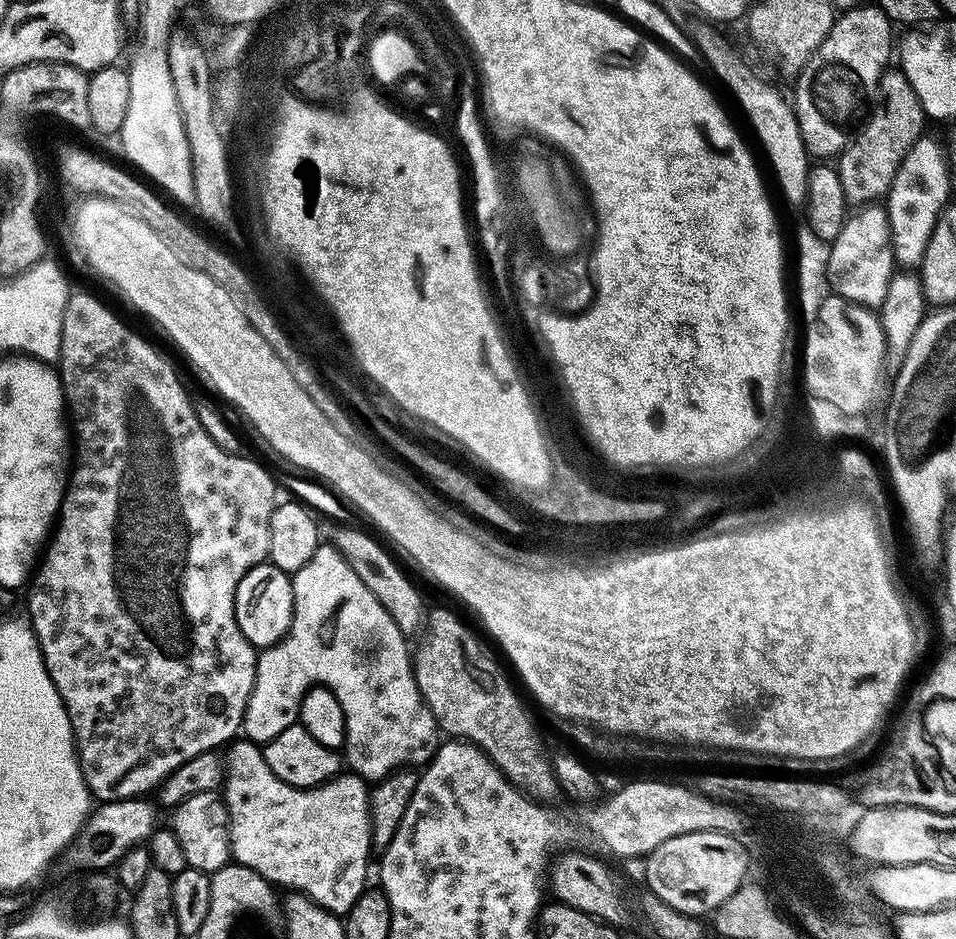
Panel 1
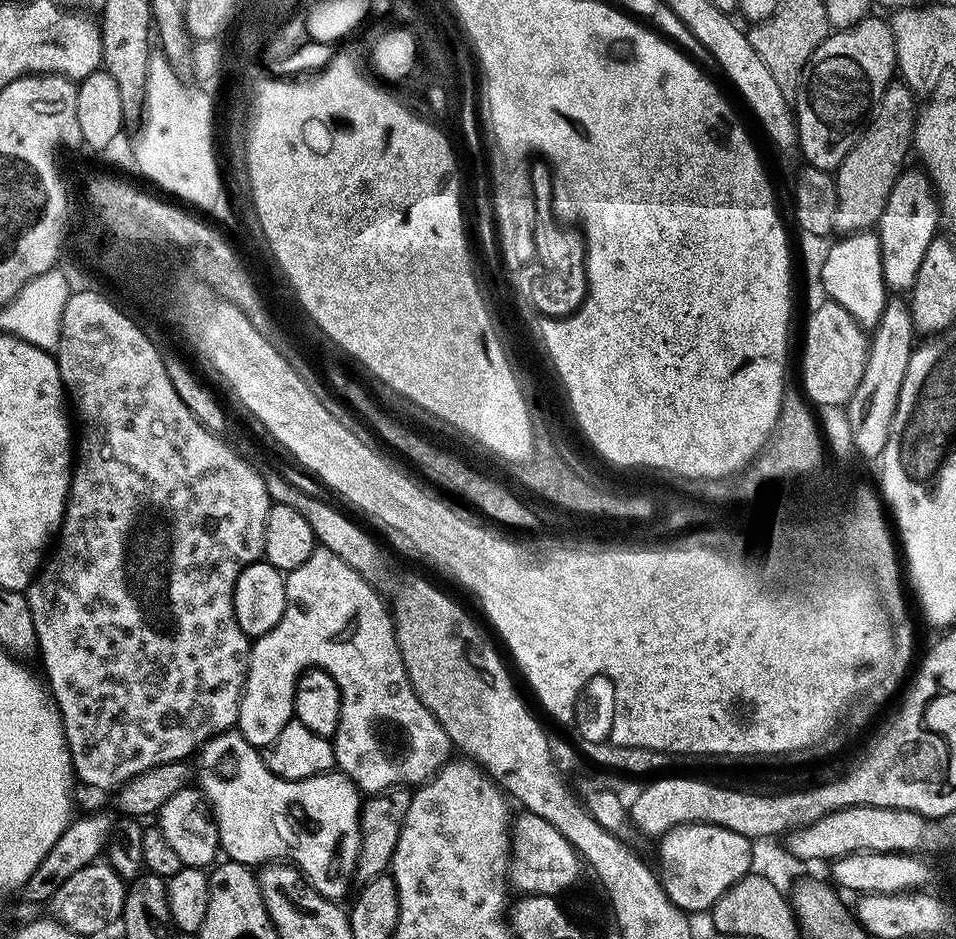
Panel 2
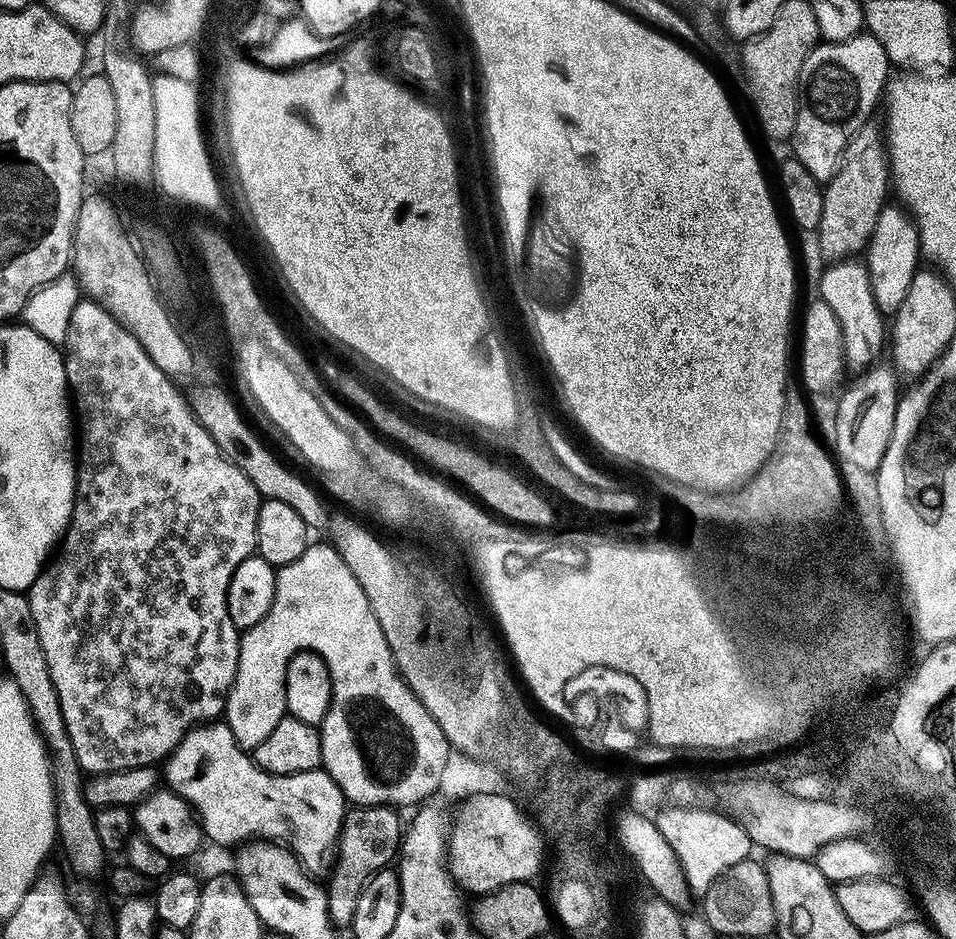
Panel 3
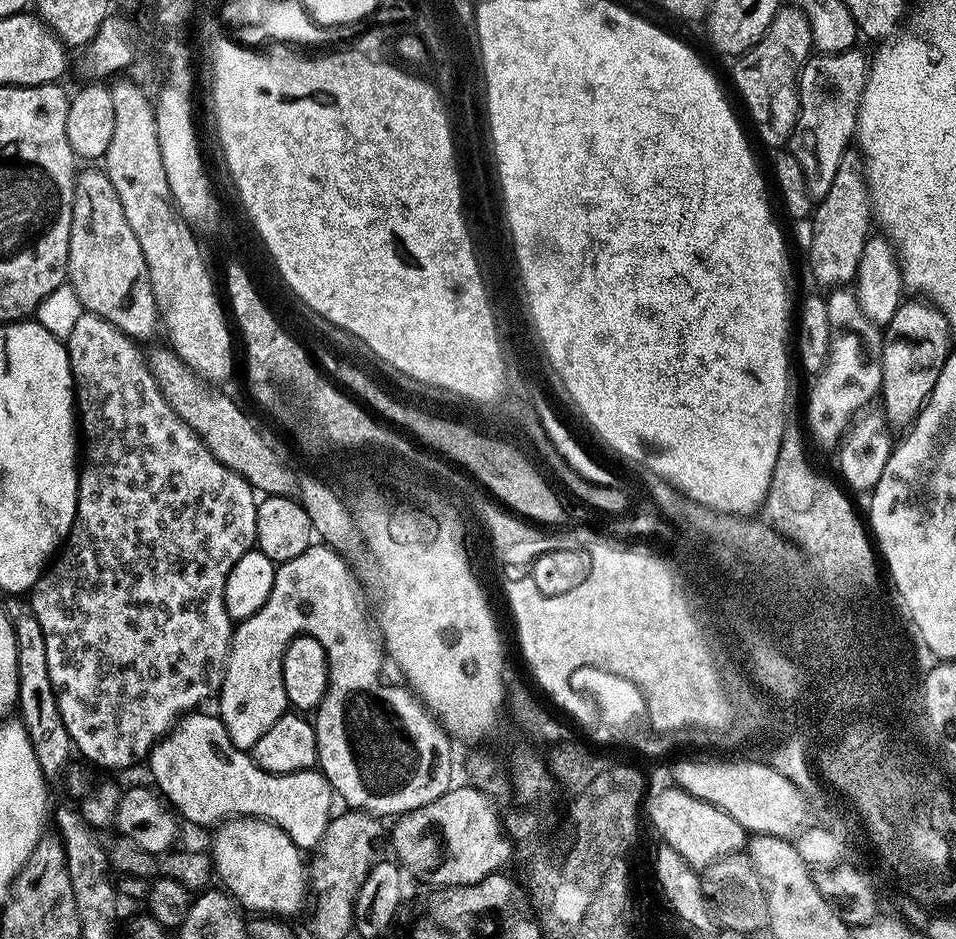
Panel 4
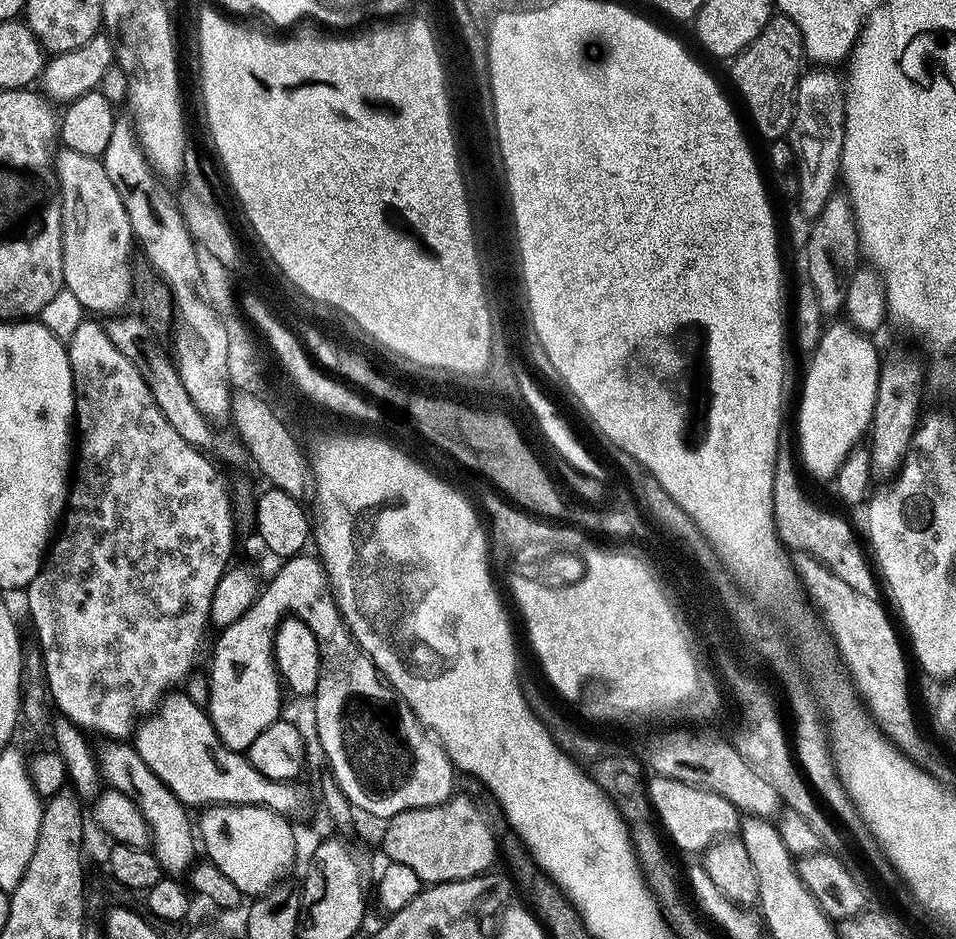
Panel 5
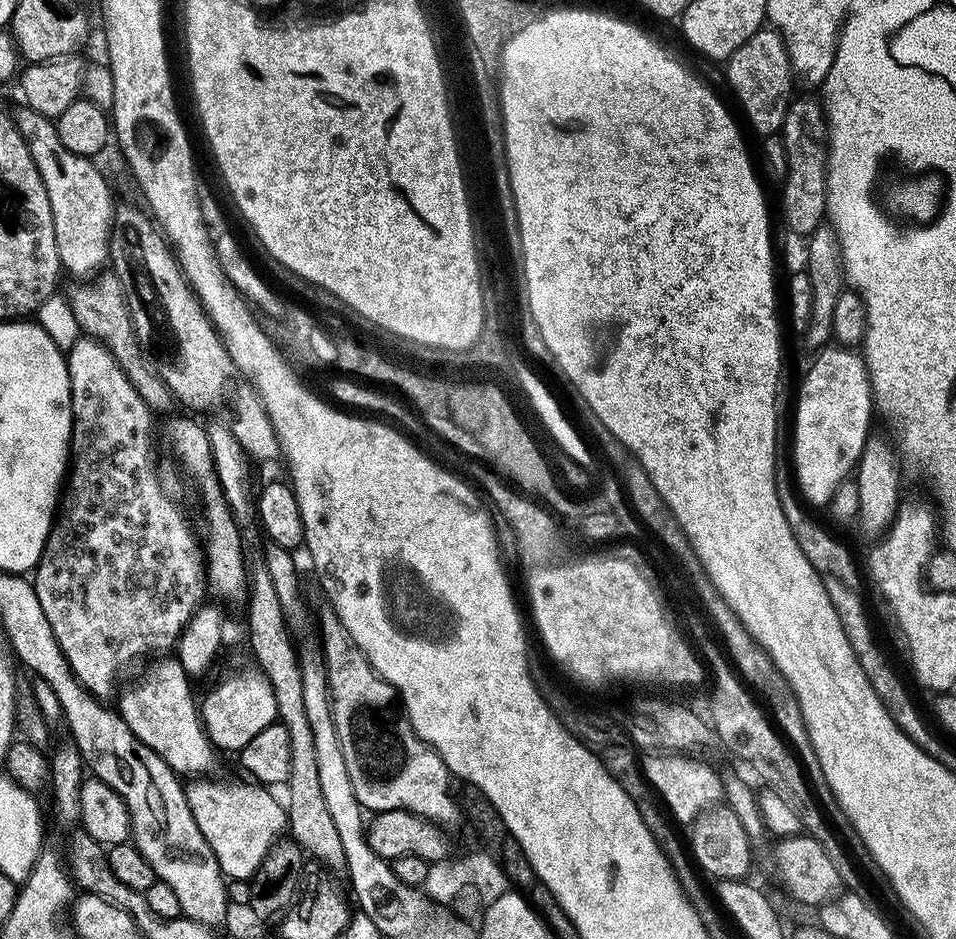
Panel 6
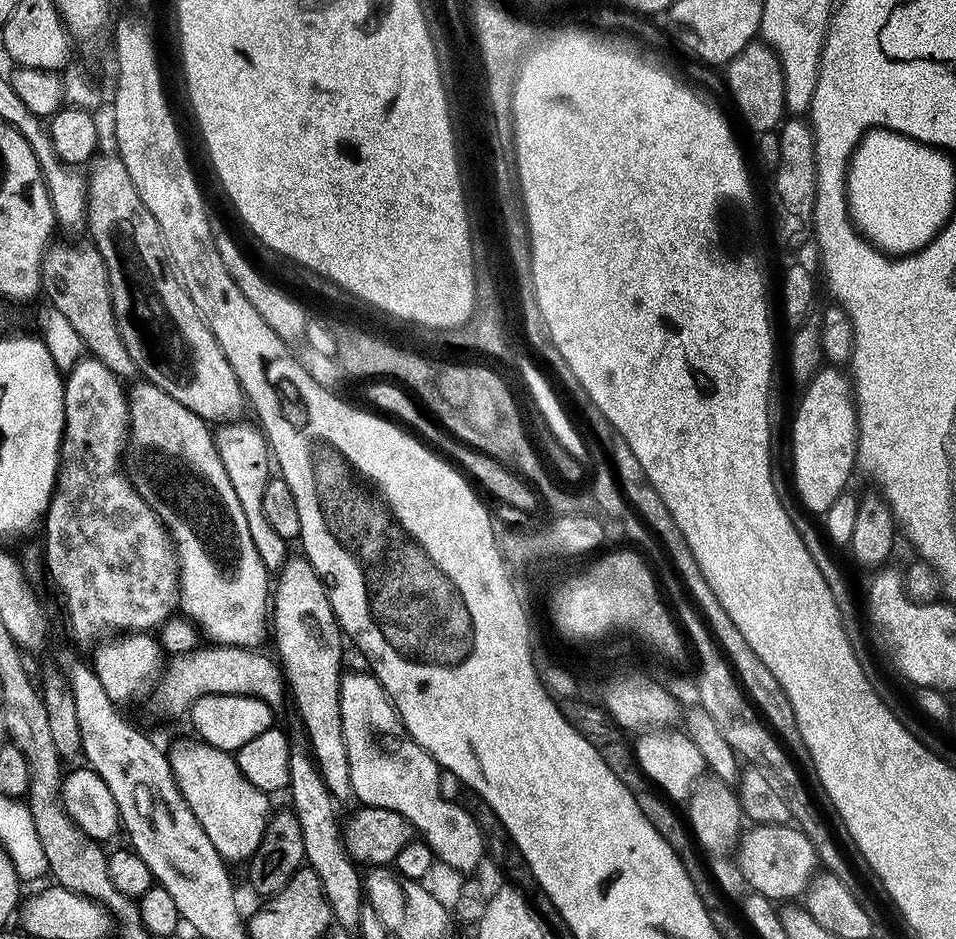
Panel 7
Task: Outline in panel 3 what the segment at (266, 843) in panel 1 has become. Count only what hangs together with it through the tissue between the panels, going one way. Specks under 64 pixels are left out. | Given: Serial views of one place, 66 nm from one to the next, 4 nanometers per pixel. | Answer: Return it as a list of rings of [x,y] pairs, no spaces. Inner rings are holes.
[[[209,722],[192,728],[182,738],[182,742],[178,742],[163,768],[162,776],[168,779],[167,787],[192,807],[205,837],[224,848],[235,849],[257,838],[264,842],[275,842],[289,849],[309,873],[317,874],[324,868],[324,855],[328,847],[331,844],[333,847],[334,842],[339,841],[340,827],[344,825],[346,799],[343,790],[332,781],[330,774],[323,770],[293,776],[272,776],[269,772],[263,772],[251,755],[238,746],[227,722]]]

